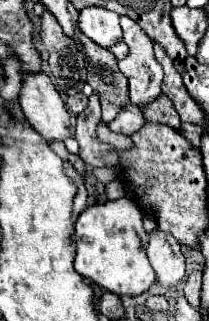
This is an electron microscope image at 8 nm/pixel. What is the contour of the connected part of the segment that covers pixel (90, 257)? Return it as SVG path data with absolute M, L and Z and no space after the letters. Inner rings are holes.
M119 198L119 200L107 200L105 204L93 204L85 208L75 226L73 226L73 238L71 244L75 246L75 270L89 278L91 282L99 284L101 288L117 294L117 296L139 296L147 292L155 284L155 272L147 260L147 242L149 236L143 230L143 212L137 208L137 204L129 198Z

